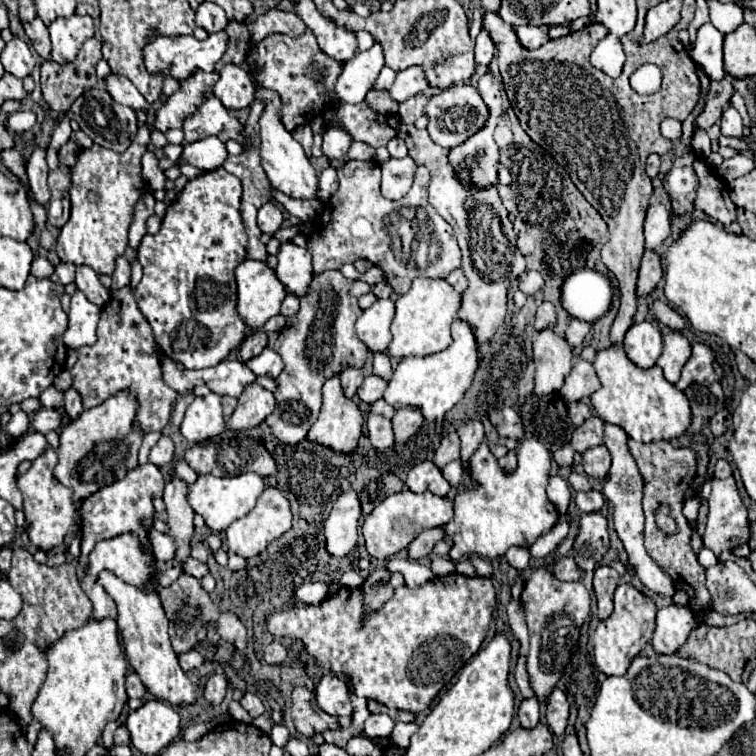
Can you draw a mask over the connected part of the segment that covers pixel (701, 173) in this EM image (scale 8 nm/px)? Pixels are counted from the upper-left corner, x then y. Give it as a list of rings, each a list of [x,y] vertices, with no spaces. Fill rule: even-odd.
[[[696,159],[694,169],[700,181],[694,207],[706,213],[712,221],[728,227],[736,221],[736,205],[728,195],[728,185],[712,173],[704,159]]]

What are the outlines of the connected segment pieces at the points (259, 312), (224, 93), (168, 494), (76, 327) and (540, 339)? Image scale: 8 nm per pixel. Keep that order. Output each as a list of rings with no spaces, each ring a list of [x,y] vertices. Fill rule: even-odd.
[[[244,261],[236,267],[238,285],[238,315],[250,329],[260,329],[264,323],[280,313],[286,297],[284,285],[274,271],[260,261]]]
[[[224,65],[214,85],[214,95],[228,111],[240,111],[254,101],[254,79],[244,65]]]
[[[170,479],[164,487],[164,503],[166,503],[166,513],[168,513],[168,535],[174,539],[176,545],[176,561],[180,567],[184,567],[186,559],[190,557],[192,549],[192,537],[194,537],[194,511],[186,501],[188,495],[188,485],[180,479]]]
[[[76,291],[72,295],[72,307],[68,313],[70,325],[64,333],[64,343],[70,349],[78,349],[84,345],[96,343],[96,325],[100,319],[100,307],[90,303],[84,293]]]
[[[544,329],[534,339],[534,363],[536,363],[536,387],[534,393],[548,395],[560,391],[564,379],[572,371],[572,347],[556,335],[552,329]]]

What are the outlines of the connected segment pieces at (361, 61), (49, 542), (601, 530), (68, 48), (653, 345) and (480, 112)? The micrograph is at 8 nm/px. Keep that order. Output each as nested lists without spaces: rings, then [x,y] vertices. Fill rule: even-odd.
[[[374,43],[370,51],[362,51],[354,59],[350,59],[344,65],[342,75],[338,77],[338,83],[334,85],[334,97],[336,97],[332,103],[334,109],[338,109],[338,105],[344,103],[350,105],[362,103],[382,67],[384,67],[384,55],[378,43]]]
[[[48,447],[38,459],[32,461],[32,467],[26,475],[18,477],[18,489],[24,495],[24,513],[26,513],[26,531],[34,547],[42,551],[50,551],[52,547],[60,545],[64,541],[66,531],[76,519],[76,505],[72,501],[70,487],[58,483],[54,479],[54,467],[58,463],[58,455],[52,447]]]
[[[588,513],[580,517],[578,537],[574,541],[574,553],[578,567],[582,571],[594,571],[600,563],[602,555],[608,551],[608,527],[606,517],[602,513]]]
[[[90,15],[58,17],[48,25],[48,31],[52,39],[52,61],[64,65],[74,61],[82,43],[94,35],[94,23]]]
[[[648,321],[634,323],[624,337],[624,351],[638,367],[652,367],[662,353],[662,333]]]
[[[454,85],[434,97],[430,97],[426,109],[424,109],[424,115],[428,117],[428,133],[430,137],[434,139],[434,143],[438,143],[440,147],[446,147],[446,149],[452,149],[456,147],[458,143],[464,143],[470,135],[474,135],[486,121],[488,117],[488,109],[484,105],[484,101],[480,99],[476,87],[472,85]]]

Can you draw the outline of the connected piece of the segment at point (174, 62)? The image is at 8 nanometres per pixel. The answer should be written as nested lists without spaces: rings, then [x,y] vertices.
[[[226,31],[212,33],[212,35],[208,35],[206,41],[198,41],[196,37],[156,37],[152,43],[146,45],[144,61],[146,61],[146,69],[150,73],[162,71],[164,75],[172,75],[178,81],[182,81],[188,75],[192,75],[196,69],[214,71],[218,61],[222,59],[226,47],[228,47],[228,33]]]

